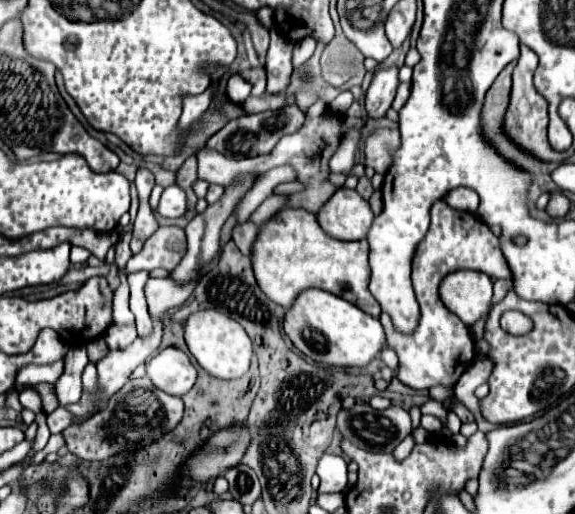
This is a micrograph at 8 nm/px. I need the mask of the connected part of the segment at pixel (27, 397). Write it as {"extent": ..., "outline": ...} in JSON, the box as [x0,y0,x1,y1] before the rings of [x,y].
{"extent":[18,389,42,413],"outline":[[[24,389],[18,399],[20,399],[20,403],[22,403],[24,409],[32,409],[34,413],[40,413],[40,411],[42,411],[42,407],[40,407],[42,403],[40,403],[38,393],[36,393],[34,389]]]}

